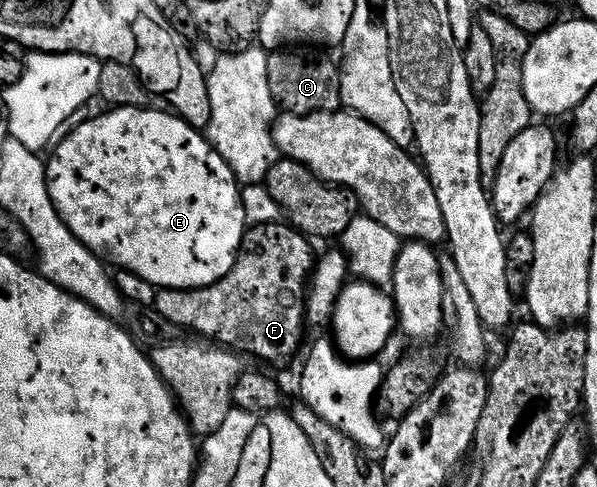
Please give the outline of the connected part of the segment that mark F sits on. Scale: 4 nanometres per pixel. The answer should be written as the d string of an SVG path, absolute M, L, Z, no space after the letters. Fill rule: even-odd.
M278 223L275 225L255 225L245 230L245 238L241 240L241 247L237 250L237 262L231 267L231 271L223 279L219 279L214 285L208 285L202 289L163 289L157 294L157 304L155 308L159 311L159 315L163 315L163 319L171 319L171 323L175 323L183 331L189 329L193 333L202 333L210 342L216 343L221 347L228 347L233 351L240 351L242 354L250 353L253 357L258 357L261 361L270 361L273 365L281 365L284 361L289 361L297 353L297 348L301 345L301 328L306 328L307 318L305 315L305 307L307 304L307 290L309 282L313 276L315 268L315 252L311 246L310 238L300 233L298 229L294 229L288 223Z

